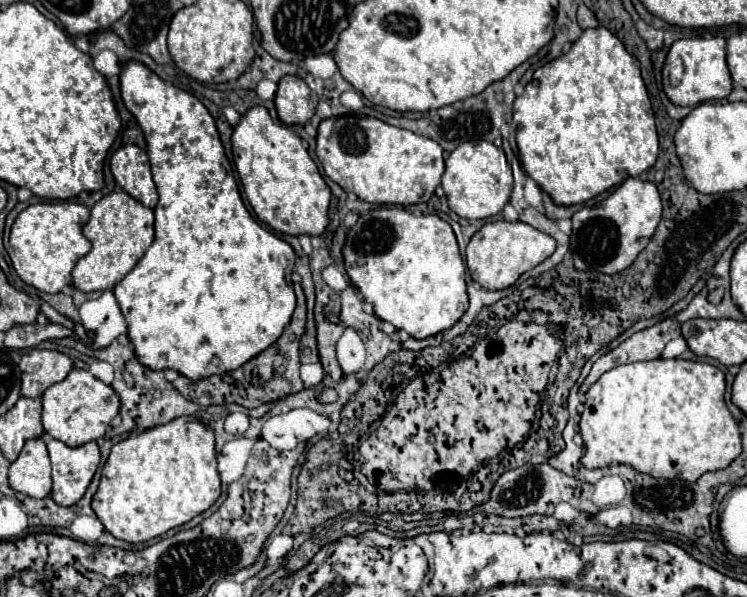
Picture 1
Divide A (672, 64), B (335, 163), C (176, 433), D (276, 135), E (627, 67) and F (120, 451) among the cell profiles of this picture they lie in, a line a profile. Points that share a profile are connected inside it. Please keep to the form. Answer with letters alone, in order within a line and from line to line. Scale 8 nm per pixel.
A
B
C F
D
E

